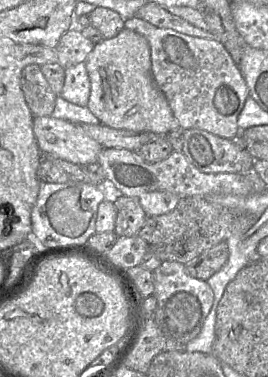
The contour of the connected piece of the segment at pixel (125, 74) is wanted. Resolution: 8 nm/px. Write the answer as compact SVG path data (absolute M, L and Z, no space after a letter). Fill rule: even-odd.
M124 28L115 37L103 39L95 44L85 65L91 84L87 107L102 125L157 135L181 128L165 95L153 80L150 47L139 33Z

